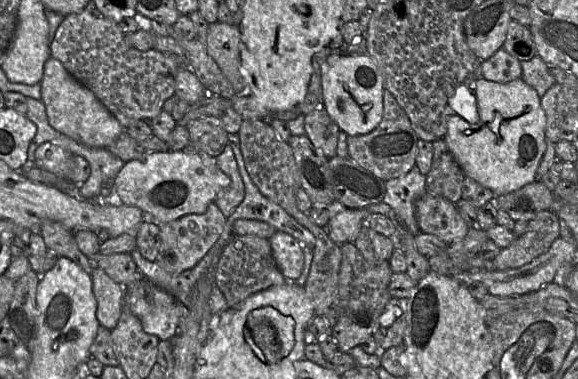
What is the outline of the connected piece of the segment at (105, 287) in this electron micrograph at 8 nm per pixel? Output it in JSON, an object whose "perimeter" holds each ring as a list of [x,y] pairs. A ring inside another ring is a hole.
{"perimeter":[[[96,266],[91,279],[97,300],[97,319],[100,325],[111,331],[117,325],[125,306],[125,288]]]}

